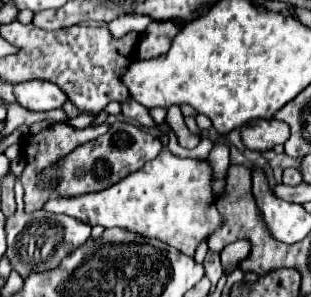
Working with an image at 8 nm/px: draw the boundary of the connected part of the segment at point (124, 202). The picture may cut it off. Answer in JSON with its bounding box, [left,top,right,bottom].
[43,148,221,256]

